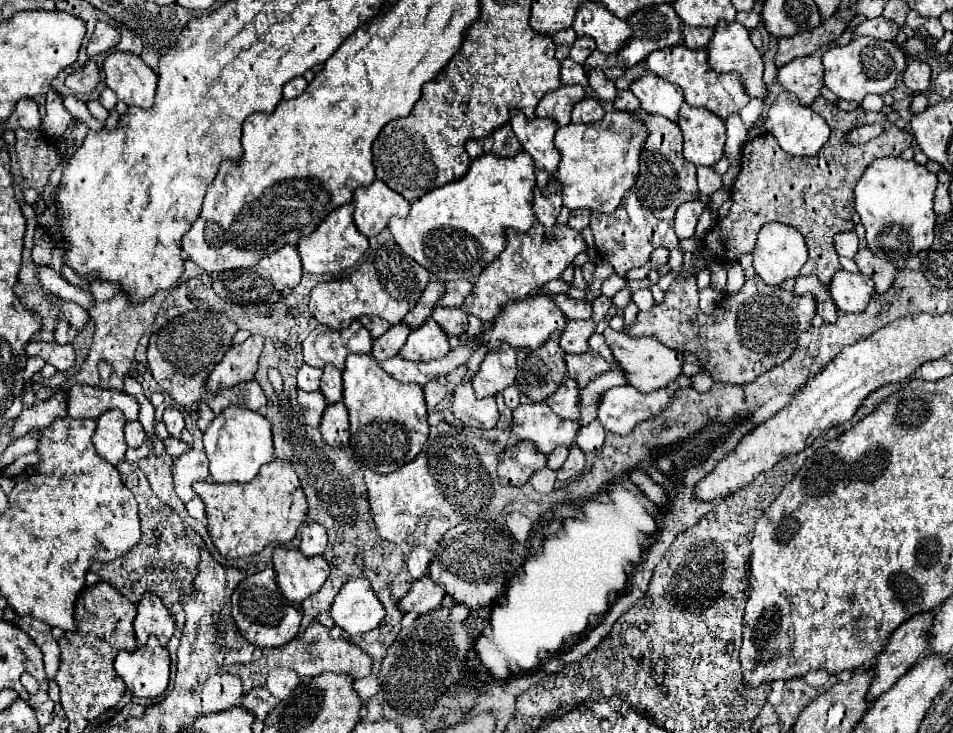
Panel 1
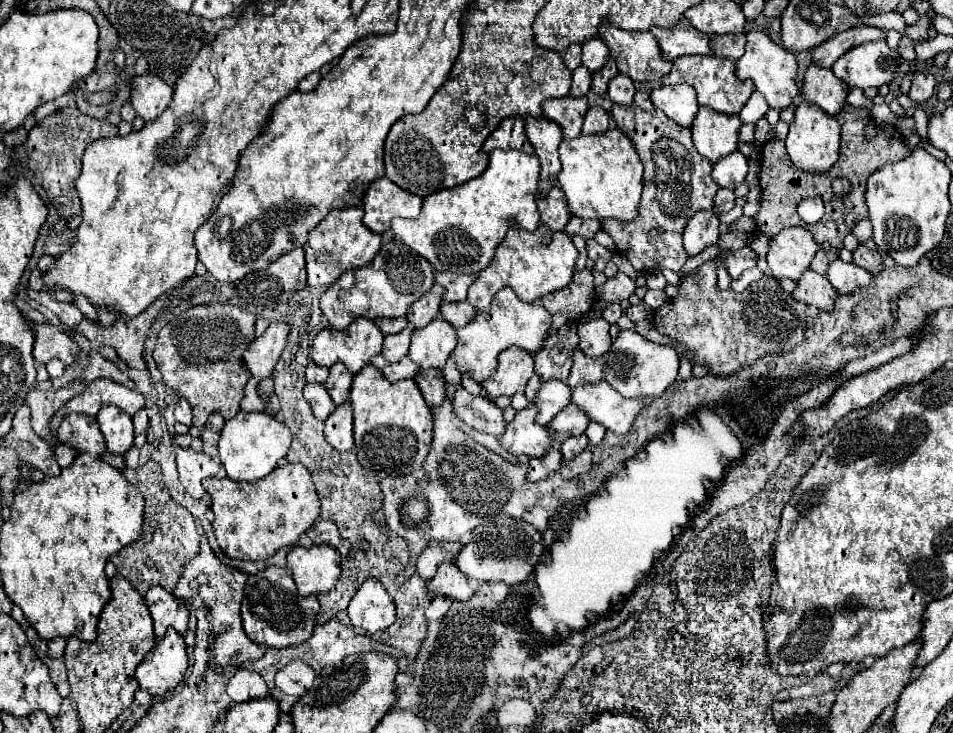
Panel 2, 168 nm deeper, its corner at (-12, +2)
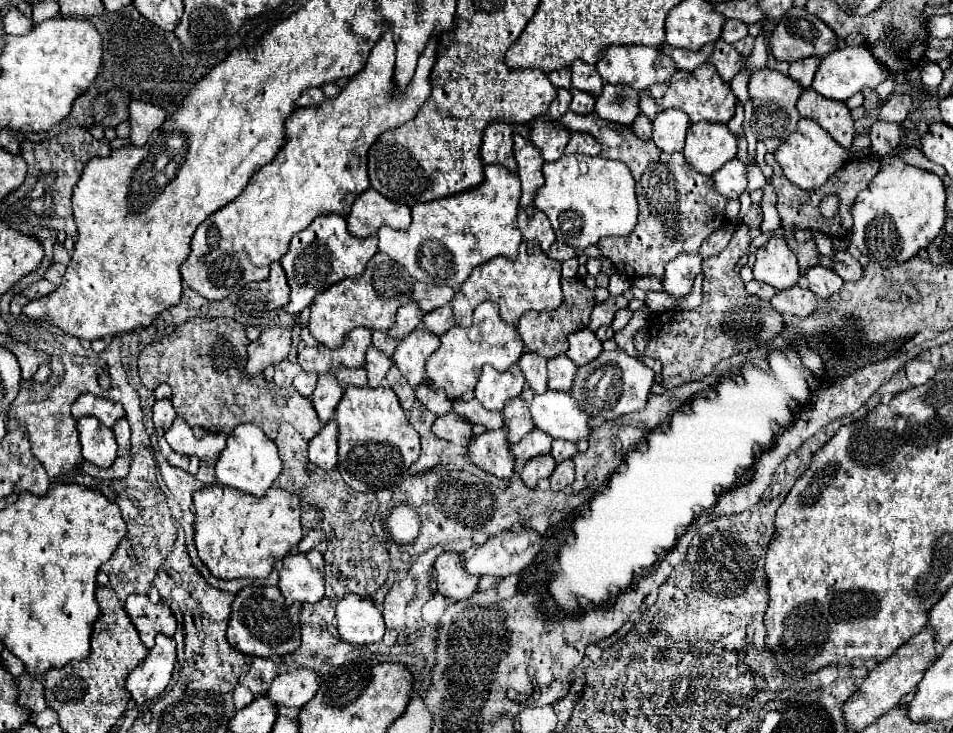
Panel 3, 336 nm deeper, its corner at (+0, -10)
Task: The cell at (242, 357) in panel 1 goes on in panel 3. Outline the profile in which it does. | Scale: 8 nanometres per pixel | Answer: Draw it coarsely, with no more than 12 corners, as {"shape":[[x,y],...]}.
{"shape":[[293,327],[265,329],[249,343],[247,373],[289,355]]}

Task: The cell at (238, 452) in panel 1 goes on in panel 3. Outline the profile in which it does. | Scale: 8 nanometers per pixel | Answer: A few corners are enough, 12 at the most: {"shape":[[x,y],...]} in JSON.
{"shape":[[237,425],[217,459],[221,485],[263,497],[283,471],[277,445]]}

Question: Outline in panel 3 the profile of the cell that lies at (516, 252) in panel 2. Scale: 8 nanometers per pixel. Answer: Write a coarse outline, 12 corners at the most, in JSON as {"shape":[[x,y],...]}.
{"shape":[[537,245],[471,271],[451,301],[457,323],[497,303],[507,323],[561,303],[561,263]]}

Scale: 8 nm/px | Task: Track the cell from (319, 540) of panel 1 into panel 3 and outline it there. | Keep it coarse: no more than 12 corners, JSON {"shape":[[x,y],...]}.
{"shape":[[311,529],[299,541],[301,553],[319,549],[325,553],[327,539],[323,531]]}

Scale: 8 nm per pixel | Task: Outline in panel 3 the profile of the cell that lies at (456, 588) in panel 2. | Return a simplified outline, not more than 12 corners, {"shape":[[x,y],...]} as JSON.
{"shape":[[463,555],[435,561],[435,587],[457,601],[469,599],[479,575],[463,571]]}

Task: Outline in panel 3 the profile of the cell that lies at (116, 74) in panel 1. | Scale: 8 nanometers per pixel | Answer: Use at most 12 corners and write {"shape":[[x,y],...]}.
{"shape":[[131,101],[131,143],[143,147],[167,113],[161,107]]}

